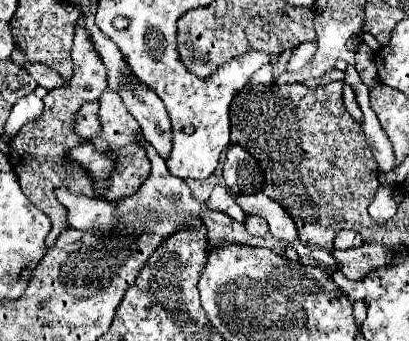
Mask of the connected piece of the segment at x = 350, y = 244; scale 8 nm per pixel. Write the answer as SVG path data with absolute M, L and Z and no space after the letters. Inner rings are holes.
M340 230L337 232L337 240L335 240L335 246L339 250L345 250L345 248L355 248L363 243L361 235L352 230ZM347 242L347 246L345 246Z

